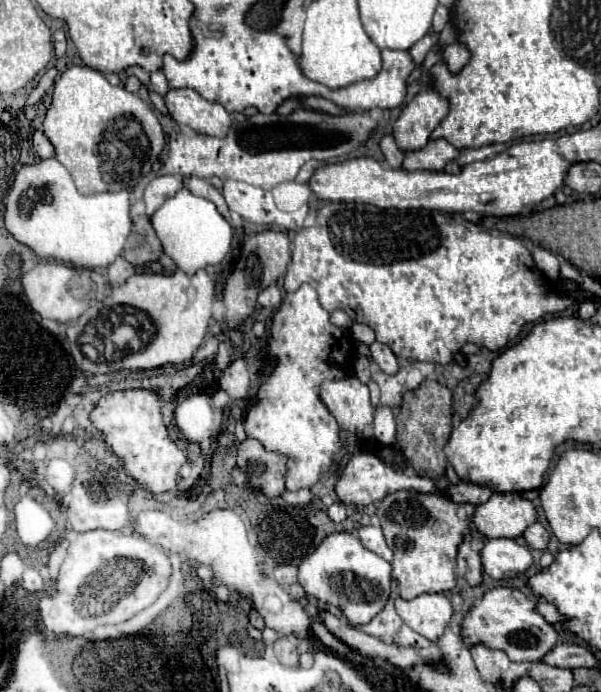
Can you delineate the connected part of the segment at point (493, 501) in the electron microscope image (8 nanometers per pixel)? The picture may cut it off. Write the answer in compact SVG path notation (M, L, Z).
M494 493L486 503L480 503L476 507L472 517L472 523L476 525L478 533L482 533L488 539L516 539L534 521L534 505L516 493Z

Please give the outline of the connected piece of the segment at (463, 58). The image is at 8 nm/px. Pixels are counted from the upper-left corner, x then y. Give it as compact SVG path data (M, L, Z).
M452 43L444 47L444 63L450 73L458 73L470 61L470 49L464 43Z

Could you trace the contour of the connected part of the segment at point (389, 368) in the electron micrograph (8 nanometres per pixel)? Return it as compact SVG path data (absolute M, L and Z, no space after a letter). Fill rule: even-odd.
M374 341L374 343L370 345L370 357L372 357L372 361L374 361L384 373L394 375L394 373L398 371L398 359L396 359L396 355L390 351L390 347L386 347L384 343Z

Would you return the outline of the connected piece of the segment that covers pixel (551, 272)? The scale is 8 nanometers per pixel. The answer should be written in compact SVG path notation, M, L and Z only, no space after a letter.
M538 247L538 249L534 249L532 257L534 257L534 261L536 261L536 267L538 267L544 275L548 275L552 281L558 281L558 279L560 279L560 261L558 261L558 257L556 257L552 251Z

